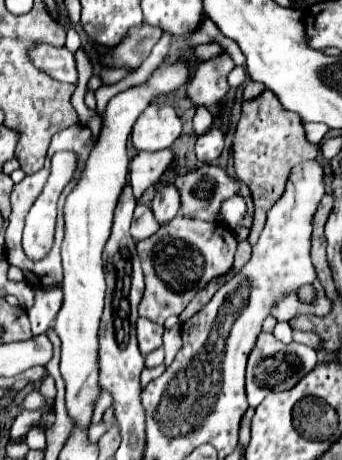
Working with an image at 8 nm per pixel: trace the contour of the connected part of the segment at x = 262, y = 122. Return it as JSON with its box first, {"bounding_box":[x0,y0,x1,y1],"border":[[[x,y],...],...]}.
{"bounding_box":[232,89,319,242],"border":[[[265,89],[258,98],[242,102],[242,116],[236,126],[232,154],[238,180],[248,184],[252,192],[254,220],[248,238],[250,242],[258,240],[266,222],[266,212],[283,195],[294,165],[299,164],[305,156],[309,156],[309,160],[315,159],[319,150],[318,144],[310,144],[306,140],[300,116],[280,108],[280,102],[272,91]]]}

